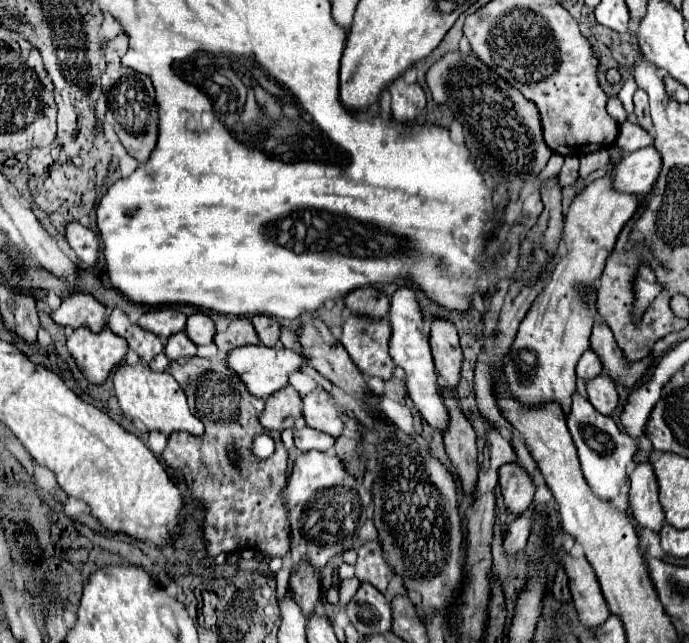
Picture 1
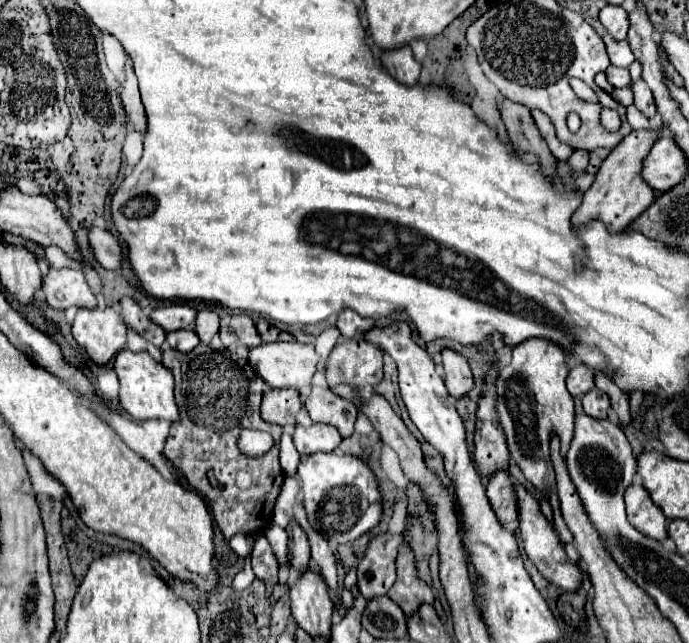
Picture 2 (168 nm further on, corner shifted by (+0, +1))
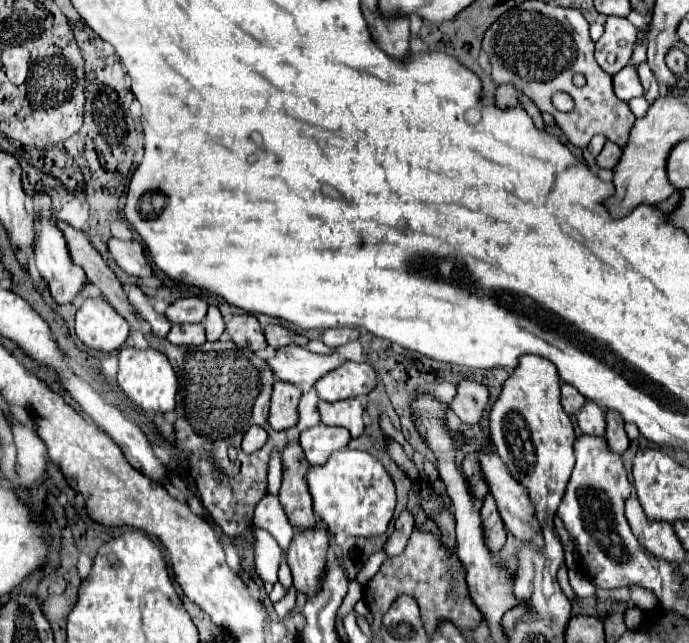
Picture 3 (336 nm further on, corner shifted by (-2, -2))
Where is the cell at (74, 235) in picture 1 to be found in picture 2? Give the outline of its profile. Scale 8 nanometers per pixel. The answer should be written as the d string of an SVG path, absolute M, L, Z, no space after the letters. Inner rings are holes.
M92 227L88 237L90 237L92 251L96 253L96 261L104 269L120 269L122 267L122 259L124 259L122 245L120 245L120 241L110 231Z

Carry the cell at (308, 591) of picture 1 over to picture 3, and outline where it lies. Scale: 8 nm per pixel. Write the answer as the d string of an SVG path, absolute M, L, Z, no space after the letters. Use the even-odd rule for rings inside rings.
M288 444L288 448L282 452L282 466L284 478L280 488L280 504L288 516L288 522L296 530L310 530L316 526L316 518L312 512L312 496L304 480L310 464L306 462L298 444Z

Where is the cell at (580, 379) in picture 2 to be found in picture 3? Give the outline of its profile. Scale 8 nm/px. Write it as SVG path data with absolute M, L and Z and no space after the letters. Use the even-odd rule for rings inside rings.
M562 384L562 406L568 414L576 414L586 404L586 396L582 396L574 386Z

